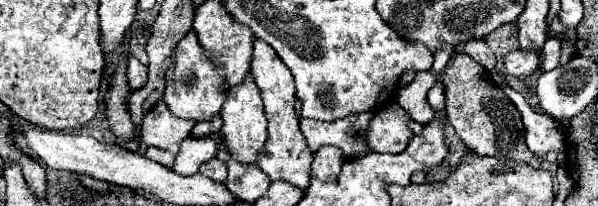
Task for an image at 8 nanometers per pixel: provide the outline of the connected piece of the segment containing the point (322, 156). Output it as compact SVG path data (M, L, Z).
M321 146L315 152L315 160L311 164L311 176L317 180L335 180L339 176L341 166L343 166L343 152L335 146Z

